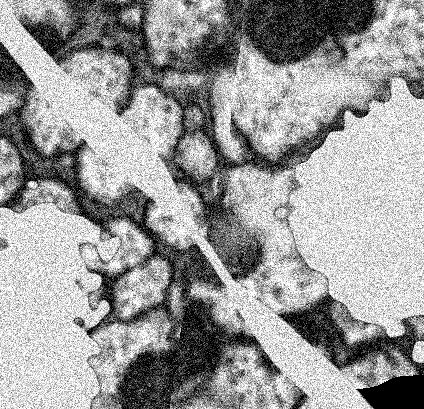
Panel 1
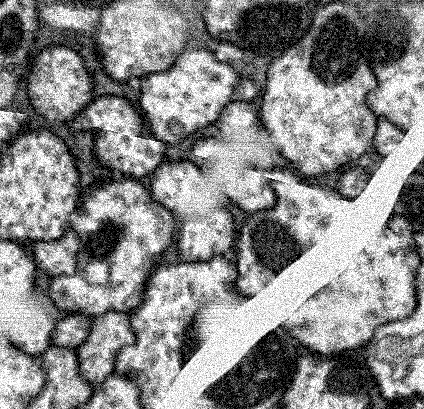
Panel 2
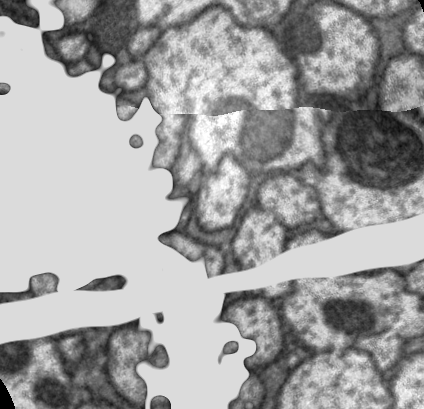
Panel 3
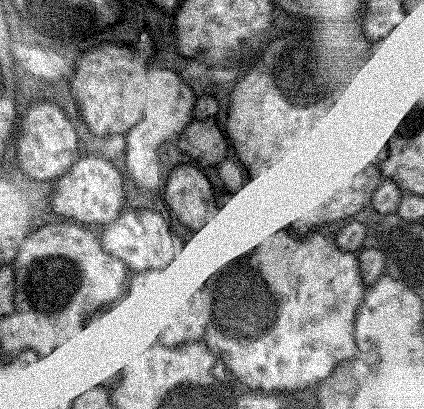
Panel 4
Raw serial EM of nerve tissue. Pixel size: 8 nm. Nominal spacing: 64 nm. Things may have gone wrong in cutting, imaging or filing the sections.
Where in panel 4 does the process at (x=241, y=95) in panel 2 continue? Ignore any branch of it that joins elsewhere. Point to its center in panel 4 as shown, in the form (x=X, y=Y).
(x=207, y=107)

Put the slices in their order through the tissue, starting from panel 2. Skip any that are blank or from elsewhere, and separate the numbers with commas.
2, 3, 1, 4

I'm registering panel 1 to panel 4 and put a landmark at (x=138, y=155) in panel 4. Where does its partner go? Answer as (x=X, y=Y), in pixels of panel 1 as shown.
(x=91, y=170)

